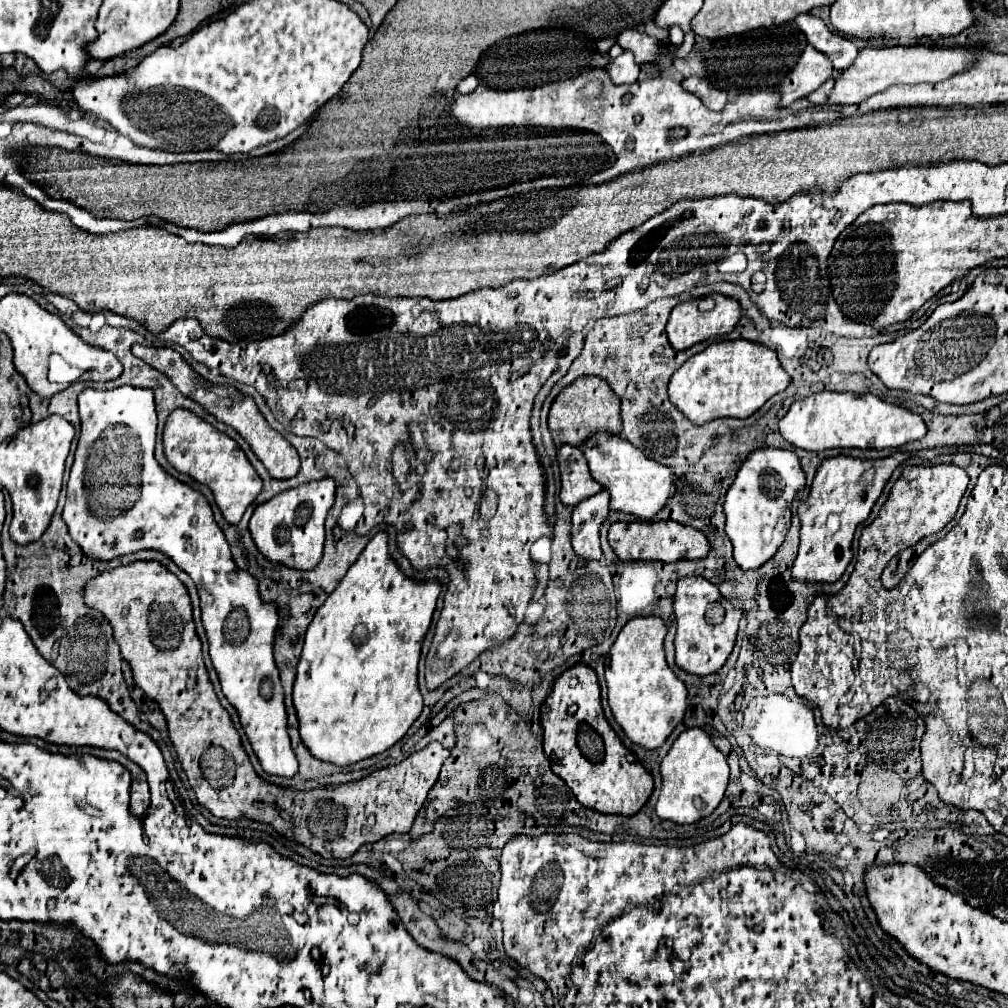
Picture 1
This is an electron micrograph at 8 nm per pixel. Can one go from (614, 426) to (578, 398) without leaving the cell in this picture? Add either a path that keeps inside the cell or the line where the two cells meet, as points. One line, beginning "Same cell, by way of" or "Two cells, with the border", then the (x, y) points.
Same cell, by way of (615, 416)

